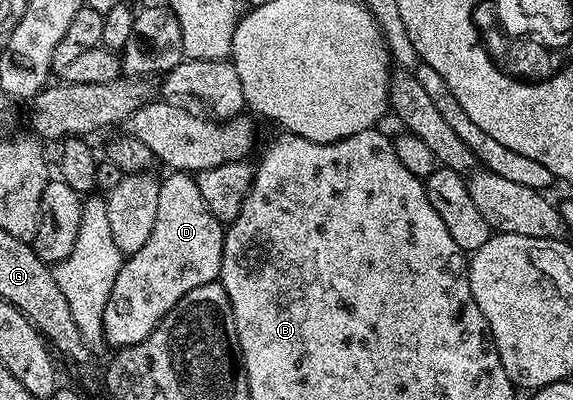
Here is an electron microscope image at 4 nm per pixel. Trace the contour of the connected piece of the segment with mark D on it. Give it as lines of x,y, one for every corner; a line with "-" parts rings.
171,171
166,175
167,178
159,181
160,195
153,231
150,232
145,245
124,260
121,271
113,283
109,303
105,303
103,336
106,344
115,345
116,350
144,341
157,327
160,319
189,291
193,291
193,287
201,287
210,281
219,281
223,258
224,222
219,221
213,215
213,211
209,211
209,207
205,207
205,199
201,199
201,191
192,174

